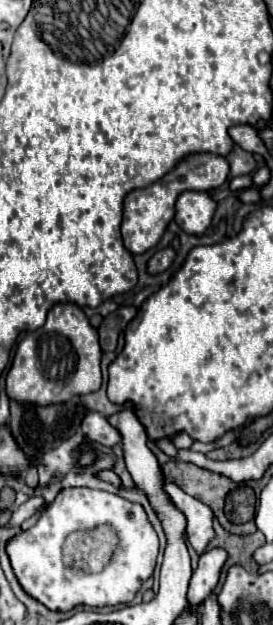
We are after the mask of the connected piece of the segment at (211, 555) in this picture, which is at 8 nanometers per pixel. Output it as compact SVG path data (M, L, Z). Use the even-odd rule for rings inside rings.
M220 547L208 549L206 553L200 555L200 563L196 567L196 571L192 573L190 579L190 589L188 589L188 601L190 605L202 603L216 587L218 579L220 579L220 571L222 565L226 561L226 551Z

